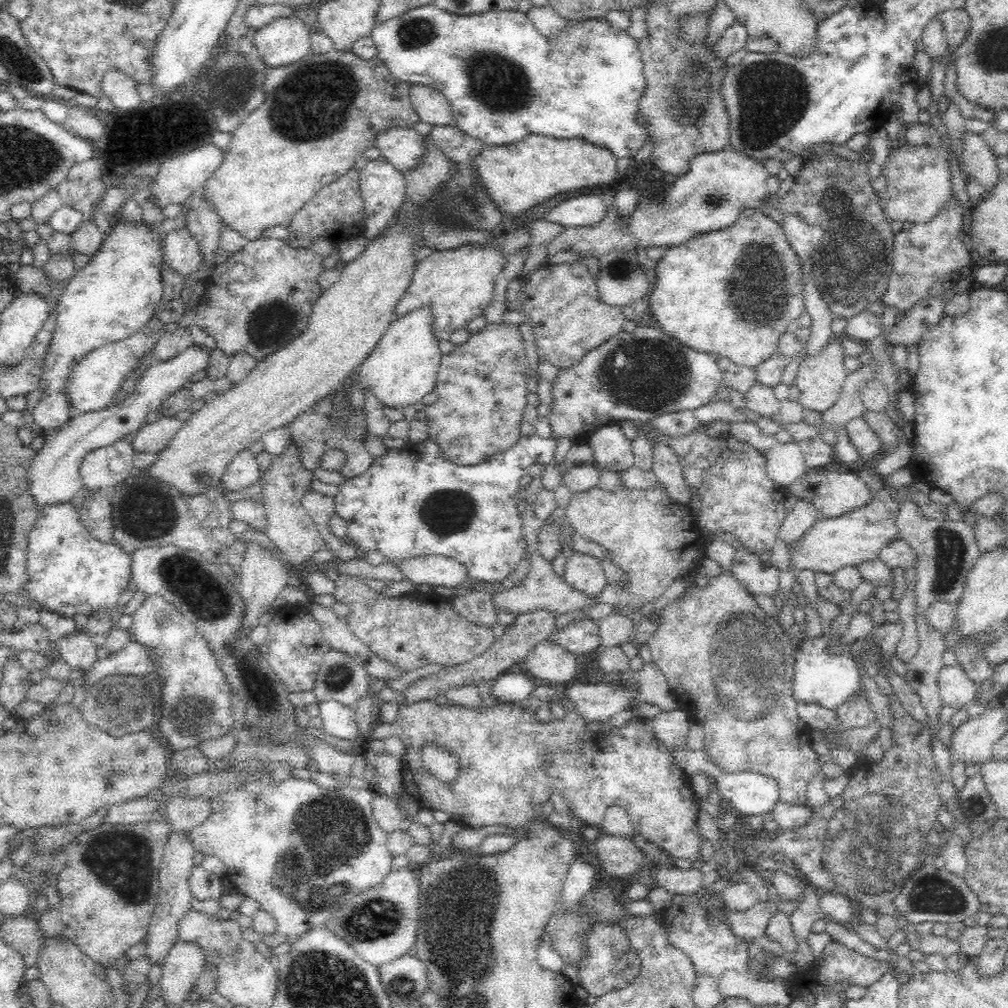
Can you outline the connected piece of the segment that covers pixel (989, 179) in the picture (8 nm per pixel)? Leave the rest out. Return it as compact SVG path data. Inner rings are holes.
M966 131L964 134L964 169L978 184L992 189L1000 182L1000 168L995 153L984 142L980 134Z

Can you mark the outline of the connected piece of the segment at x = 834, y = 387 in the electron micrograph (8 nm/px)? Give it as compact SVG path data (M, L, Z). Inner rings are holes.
M837 337L824 347L824 350L806 357L798 365L793 384L798 393L796 400L803 409L820 413L836 404L838 398L842 395L843 384L847 375L847 370L842 360L843 354L843 346L839 337Z

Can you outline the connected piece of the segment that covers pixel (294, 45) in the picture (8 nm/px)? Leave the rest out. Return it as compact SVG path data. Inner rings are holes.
M276 18L255 29L248 43L269 69L296 64L311 54L310 29L298 18Z

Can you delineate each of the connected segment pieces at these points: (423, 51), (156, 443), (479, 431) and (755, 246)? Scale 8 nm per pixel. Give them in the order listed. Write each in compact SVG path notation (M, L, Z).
M433 2L408 9L400 16L388 17L375 24L369 34L376 49L377 58L389 69L394 78L411 85L429 86L441 92L450 103L453 122L462 132L483 142L484 146L495 144L512 144L529 134L553 136L560 138L583 137L597 145L610 148L617 158L633 157L649 140L647 130L638 122L639 98L645 89L646 79L643 74L643 63L639 49L639 41L628 34L626 30L616 29L602 18L586 19L571 22L564 31L555 37L542 36L527 17L527 13L514 9L485 12L479 15L460 16L438 8Z
M161 417L140 427L132 440L135 452L159 453L164 450L172 437L182 428L183 422L174 417Z
M500 322L470 334L464 344L442 355L435 382L436 402L426 407L428 441L440 445L448 460L473 465L512 446L519 437L527 400L528 362L520 326Z
M754 204L746 206L728 228L696 235L688 242L666 250L654 269L656 284L650 293L648 313L652 324L675 337L683 346L754 368L776 354L780 338L805 314L804 273L800 257L792 248L784 227Z

